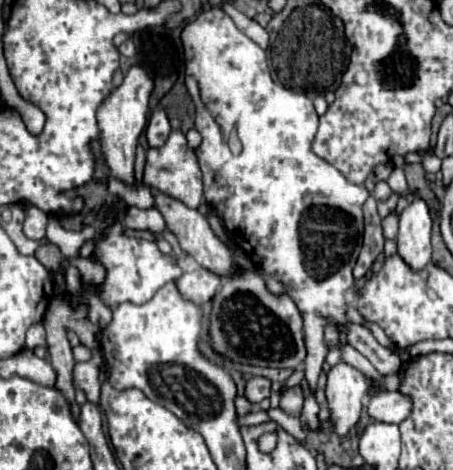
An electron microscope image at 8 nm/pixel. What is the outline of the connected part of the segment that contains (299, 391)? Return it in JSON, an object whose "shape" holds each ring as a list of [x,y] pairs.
{"shape":[[[293,386],[293,388],[287,388],[285,394],[281,396],[279,408],[285,414],[289,414],[289,416],[299,416],[301,414],[301,408],[303,408],[303,402],[305,402],[303,388],[301,386]]]}

